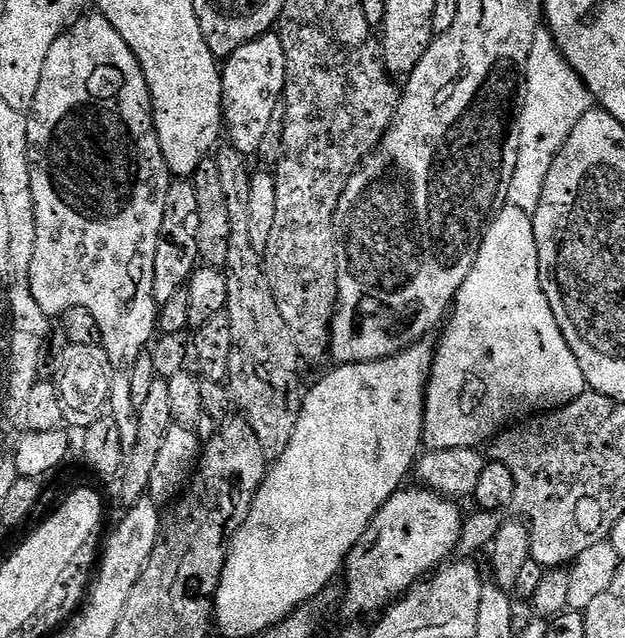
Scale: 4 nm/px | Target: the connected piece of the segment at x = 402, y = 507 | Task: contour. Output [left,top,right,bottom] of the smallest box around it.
[345,487,464,612]

